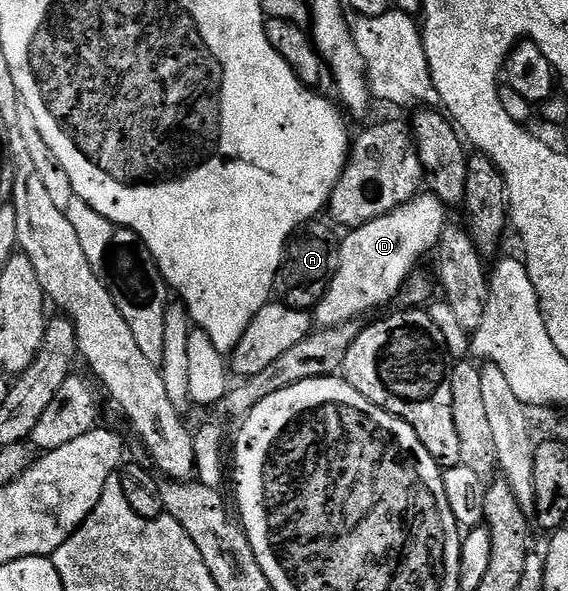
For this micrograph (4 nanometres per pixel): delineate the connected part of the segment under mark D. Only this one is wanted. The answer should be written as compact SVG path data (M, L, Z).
M421 193L409 203L403 203L400 207L390 213L372 219L369 223L364 223L361 227L351 228L347 232L348 236L340 239L340 264L338 273L334 273L332 283L328 287L327 293L321 297L320 302L314 308L314 319L321 328L341 327L344 323L351 323L359 320L359 315L364 315L367 311L372 311L375 307L380 307L383 303L388 303L399 296L402 285L408 280L408 276L417 270L420 258L427 251L435 252L440 246L440 238L445 227L449 226L449 212L444 206L444 202L437 195L431 193Z

